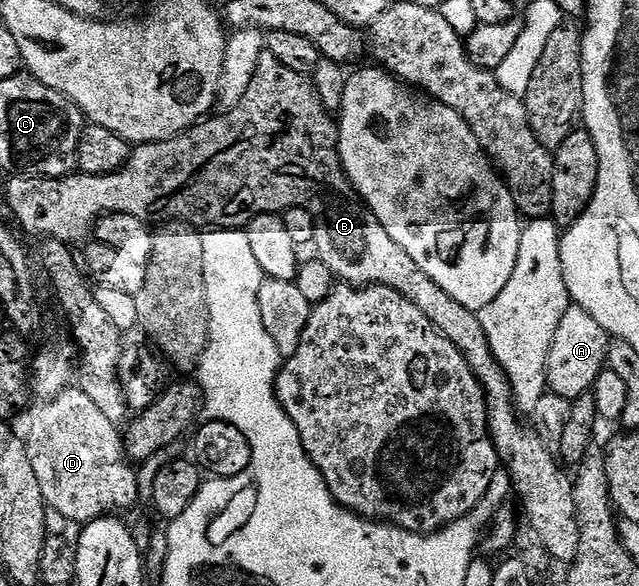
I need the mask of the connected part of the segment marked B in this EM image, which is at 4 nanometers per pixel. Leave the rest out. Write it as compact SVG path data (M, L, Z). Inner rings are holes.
M263 52L243 99L256 103L254 115L260 121L264 119L262 113L272 113L268 117L268 121L272 119L272 129L276 129L276 119L284 119L288 115L292 117L294 111L302 111L302 115L306 117L306 135L290 135L288 139L294 153L300 153L296 155L300 159L292 157L292 163L296 161L296 165L302 167L282 171L282 167L278 167L282 157L272 155L272 161L268 161L268 173L264 173L264 179L268 179L264 181L264 187L234 187L234 183L240 179L236 177L236 169L240 169L238 155L240 151L248 151L250 147L216 147L216 151L207 156L202 168L193 176L195 178L192 182L183 184L168 199L152 203L148 218L177 219L195 227L234 227L242 223L238 221L249 222L252 215L282 215L290 208L306 208L306 187L316 187L316 209L311 212L315 219L313 244L322 253L334 253L334 261L329 262L329 267L335 278L355 287L387 285L400 291L400 295L416 303L420 311L428 315L431 323L466 357L466 362L472 367L476 379L486 393L490 437L494 440L499 462L510 472L513 488L522 496L522 505L526 508L525 520L540 531L555 562L573 562L574 556L578 554L580 531L571 474L565 473L567 470L560 464L555 450L520 416L508 375L492 353L488 335L480 323L478 313L456 303L456 299L452 299L452 295L448 295L444 287L432 283L432 279L428 279L428 275L424 275L424 271L416 267L412 255L408 255L408 251L404 251L404 247L400 247L400 243L396 243L396 239L392 239L392 235L384 231L384 223L376 219L374 212L354 189L342 166L342 156L338 153L338 126L335 118L322 104L313 80L307 74L292 71L292 67L284 67L280 59ZM322 173L334 177L334 183L346 191L348 201L342 203L330 191L330 187L316 177Z

